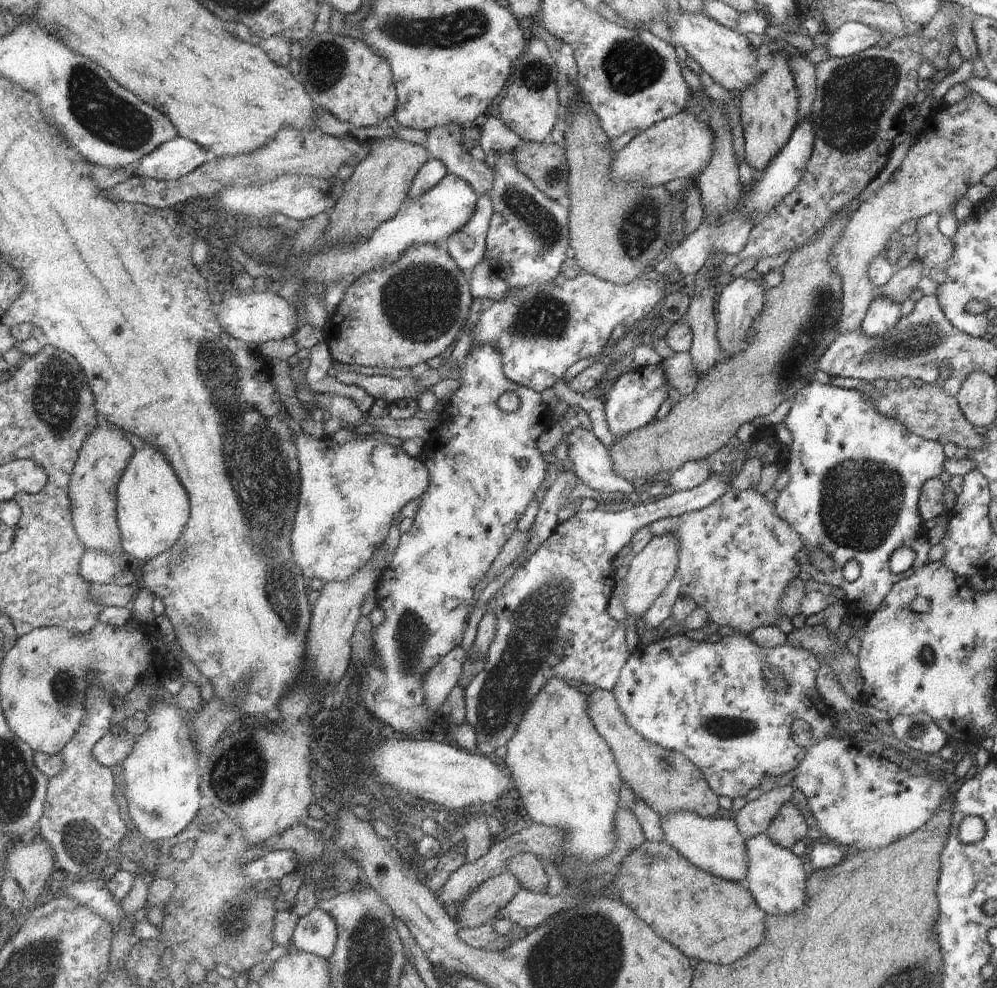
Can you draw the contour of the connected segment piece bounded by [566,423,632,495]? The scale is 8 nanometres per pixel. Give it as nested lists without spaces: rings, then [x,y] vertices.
[[[575,423],[566,442],[568,456],[585,484],[605,495],[631,490],[632,483],[617,473],[610,446],[605,446],[593,431]]]

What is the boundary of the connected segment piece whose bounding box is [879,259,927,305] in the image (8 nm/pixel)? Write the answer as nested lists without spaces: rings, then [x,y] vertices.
[[[913,259],[905,268],[898,268],[888,284],[879,288],[879,295],[902,304],[916,290],[925,271],[925,264],[920,259]]]

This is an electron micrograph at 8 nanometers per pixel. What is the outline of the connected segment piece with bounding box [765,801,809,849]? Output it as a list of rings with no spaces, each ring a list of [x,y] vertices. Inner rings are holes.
[[[788,801],[765,830],[769,839],[781,847],[791,849],[800,840],[805,840],[809,827],[804,814]]]

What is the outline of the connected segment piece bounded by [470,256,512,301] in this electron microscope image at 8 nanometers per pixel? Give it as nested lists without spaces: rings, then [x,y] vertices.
[[[488,256],[474,269],[470,280],[476,298],[491,298],[495,301],[507,299],[512,287],[493,271],[493,264]]]

